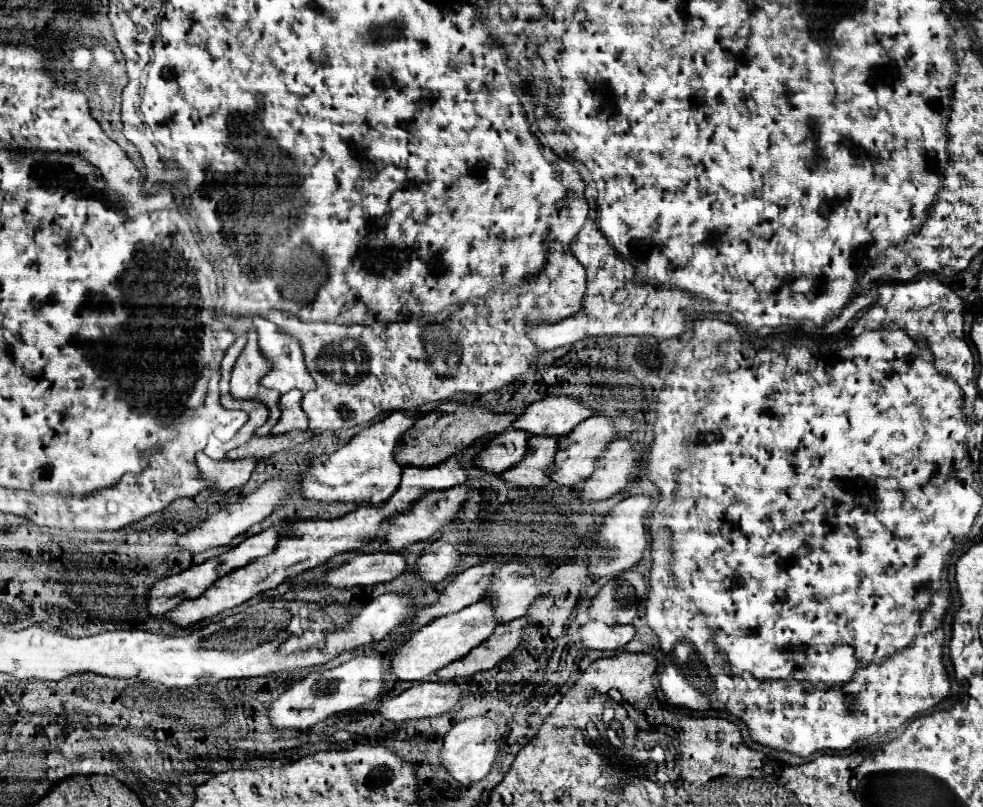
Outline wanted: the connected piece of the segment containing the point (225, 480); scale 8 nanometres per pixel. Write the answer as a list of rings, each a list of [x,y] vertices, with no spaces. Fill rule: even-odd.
[[[203,451],[197,453],[197,465],[199,465],[199,473],[201,477],[215,481],[219,491],[231,491],[231,489],[239,489],[243,487],[253,469],[255,469],[257,459],[255,457],[247,457],[247,459],[221,459],[215,461],[211,457],[207,457]]]

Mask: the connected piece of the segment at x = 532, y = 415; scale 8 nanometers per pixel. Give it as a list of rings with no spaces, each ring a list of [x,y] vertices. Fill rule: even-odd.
[[[545,397],[529,405],[511,427],[525,429],[529,435],[561,437],[569,433],[577,423],[593,415],[593,409],[585,407],[577,399],[569,397]]]

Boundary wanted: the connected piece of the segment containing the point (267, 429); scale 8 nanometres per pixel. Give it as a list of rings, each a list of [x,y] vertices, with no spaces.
[[[249,329],[249,341],[245,349],[241,351],[235,369],[231,373],[231,395],[237,399],[257,399],[263,401],[269,407],[269,419],[263,427],[255,431],[257,437],[265,437],[271,433],[273,425],[277,425],[281,413],[279,413],[279,397],[273,389],[265,389],[259,381],[261,377],[271,369],[271,363],[263,357],[259,343],[257,343],[257,331]]]

